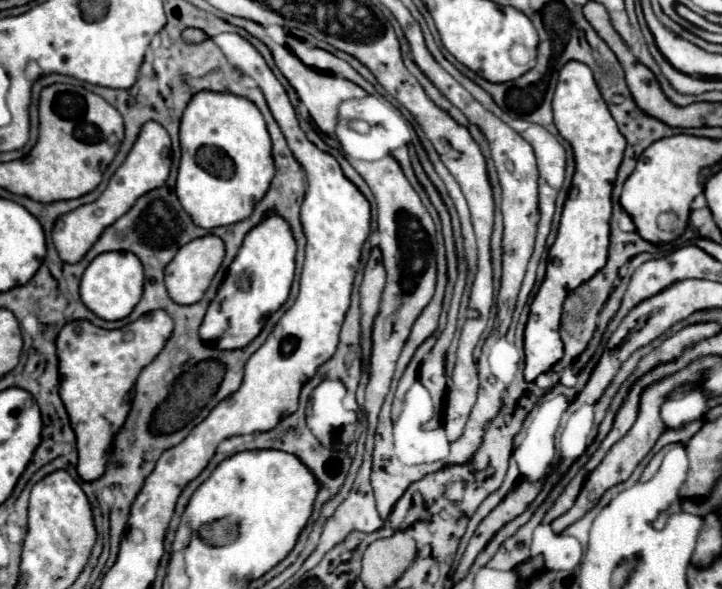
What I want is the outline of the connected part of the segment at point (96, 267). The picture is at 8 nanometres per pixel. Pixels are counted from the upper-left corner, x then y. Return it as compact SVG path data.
M108 251L108 253L100 253L86 267L80 281L80 297L84 305L100 319L118 321L132 313L132 309L142 297L142 285L144 285L144 271L140 259L136 259L136 255L128 251Z

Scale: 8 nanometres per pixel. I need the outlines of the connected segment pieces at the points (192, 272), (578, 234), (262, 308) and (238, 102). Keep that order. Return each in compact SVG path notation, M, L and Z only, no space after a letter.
M206 235L206 237L194 239L192 243L186 243L174 255L174 259L166 265L166 289L172 297L172 301L178 305L198 303L202 299L204 291L208 289L212 277L216 275L218 267L222 265L222 259L224 259L224 243L216 235Z
M568 61L558 77L554 93L554 123L560 135L572 145L576 159L574 187L578 189L576 199L568 199L562 211L560 227L554 245L550 247L550 259L544 283L530 307L530 313L536 319L528 319L524 331L524 353L526 367L524 379L534 381L540 373L546 373L556 361L562 359L562 339L558 335L562 303L570 291L570 283L584 283L596 271L606 265L608 245L610 245L610 213L612 213L612 181L622 163L626 149L626 139L618 131L616 121L612 119L588 65L580 61Z
M268 213L266 219L256 225L244 239L236 259L228 267L224 285L208 305L206 317L200 325L200 339L222 351L246 347L264 327L264 321L278 311L288 299L294 279L294 255L296 241L288 223L276 213Z
M212 91L196 93L182 115L180 145L182 145L182 159L176 187L178 187L178 199L192 217L192 221L198 227L214 229L248 219L250 213L254 211L254 205L266 195L270 181L274 177L272 143L266 131L264 117L258 111L258 107L252 101L240 99L238 95L230 93L212 93Z

